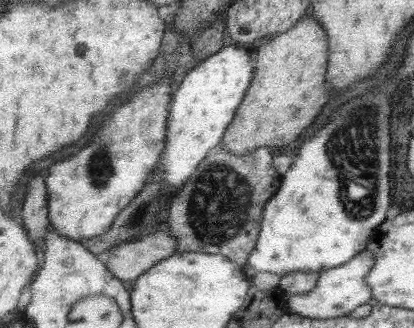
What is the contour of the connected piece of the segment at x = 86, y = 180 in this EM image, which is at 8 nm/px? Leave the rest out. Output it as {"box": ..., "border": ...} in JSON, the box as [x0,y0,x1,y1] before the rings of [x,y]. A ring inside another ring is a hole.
{"box":[46,77,173,241],"border":[[[170,77],[159,79],[154,85],[140,93],[135,93],[129,102],[120,104],[114,109],[110,119],[97,129],[92,143],[52,165],[50,175],[46,179],[48,195],[50,196],[50,218],[53,225],[62,236],[74,241],[82,241],[88,237],[96,237],[108,233],[110,225],[116,221],[116,215],[122,213],[132,199],[144,189],[148,179],[157,172],[167,146],[167,129],[173,102],[173,83]]]}

